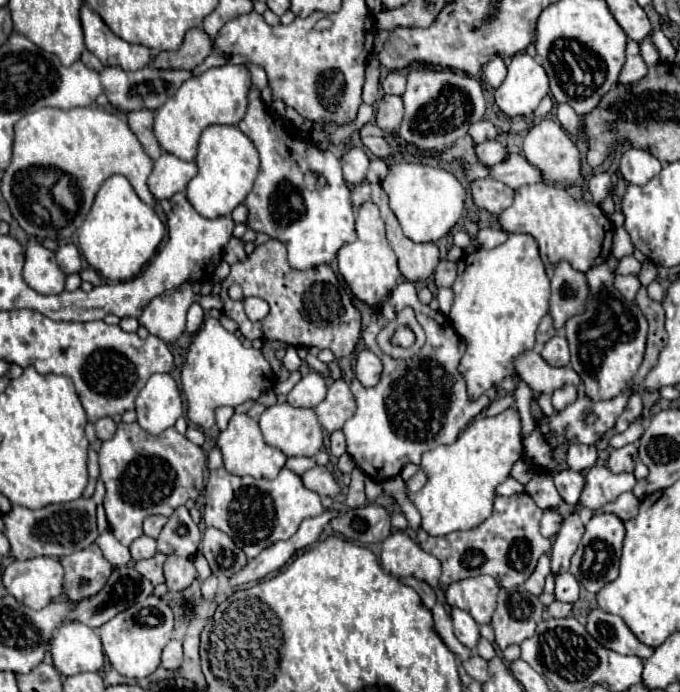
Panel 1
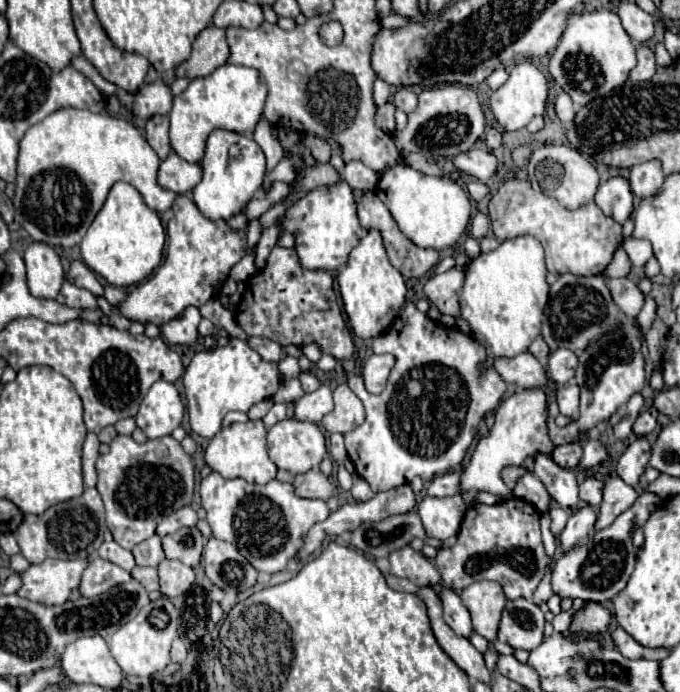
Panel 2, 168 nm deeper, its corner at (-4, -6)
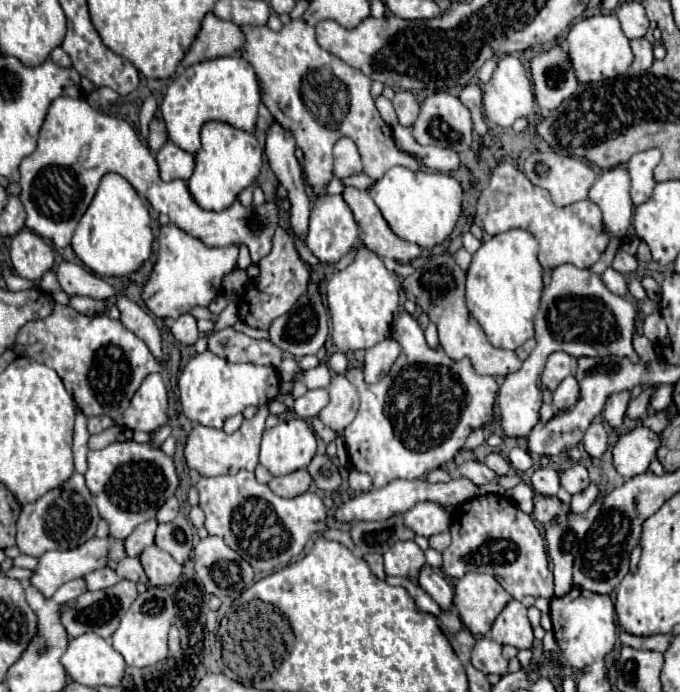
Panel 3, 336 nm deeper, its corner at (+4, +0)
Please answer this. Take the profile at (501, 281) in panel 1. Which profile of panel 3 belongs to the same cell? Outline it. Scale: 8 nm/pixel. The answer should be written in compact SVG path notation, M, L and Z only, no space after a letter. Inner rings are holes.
M512 228L484 240L480 250L472 256L466 282L466 304L488 340L498 348L516 350L534 336L534 316L538 312L544 276L536 252L536 238L528 230Z

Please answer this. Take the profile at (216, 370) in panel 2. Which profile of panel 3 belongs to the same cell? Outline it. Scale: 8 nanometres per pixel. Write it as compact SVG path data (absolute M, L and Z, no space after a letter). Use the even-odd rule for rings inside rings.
M206 350L204 354L196 354L186 364L184 372L178 378L178 386L180 386L180 404L186 418L202 426L222 428L224 420L244 412L244 408L260 406L274 400L280 392L280 376L272 366L232 364Z

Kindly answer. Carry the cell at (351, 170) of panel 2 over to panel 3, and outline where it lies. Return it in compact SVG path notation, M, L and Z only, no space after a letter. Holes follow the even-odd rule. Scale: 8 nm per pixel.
M340 138L334 144L334 174L338 178L348 178L360 172L362 172L362 162L356 144L350 138Z

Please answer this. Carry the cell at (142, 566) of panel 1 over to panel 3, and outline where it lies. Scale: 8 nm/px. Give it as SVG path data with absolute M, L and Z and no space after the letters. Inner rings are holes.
M124 558L124 560L120 560L118 568L116 568L116 574L122 580L132 580L132 582L148 584L148 578L146 578L144 568L142 568L142 564L140 564L138 558Z

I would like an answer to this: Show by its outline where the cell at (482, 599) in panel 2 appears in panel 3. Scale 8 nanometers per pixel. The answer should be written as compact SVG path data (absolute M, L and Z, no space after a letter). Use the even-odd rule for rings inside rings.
M470 572L458 580L454 590L454 606L460 620L474 636L486 636L510 600L510 594L492 574Z

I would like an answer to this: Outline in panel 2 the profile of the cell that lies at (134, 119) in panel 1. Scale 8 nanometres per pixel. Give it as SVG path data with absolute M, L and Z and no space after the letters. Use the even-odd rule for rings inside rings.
M152 116L146 122L146 140L152 146L152 150L158 154L160 160L164 160L170 154L168 116Z

